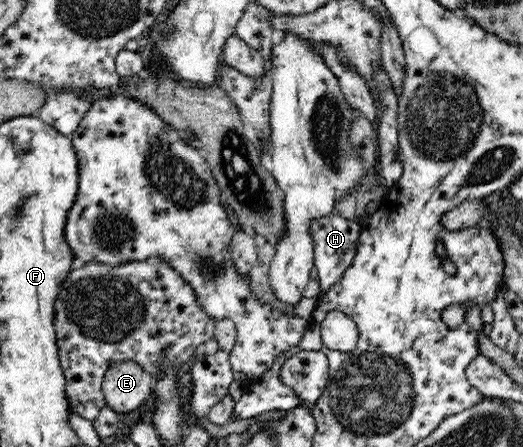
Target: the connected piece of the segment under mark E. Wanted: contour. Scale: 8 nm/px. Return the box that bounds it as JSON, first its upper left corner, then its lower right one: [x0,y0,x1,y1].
[101,361,154,414]

